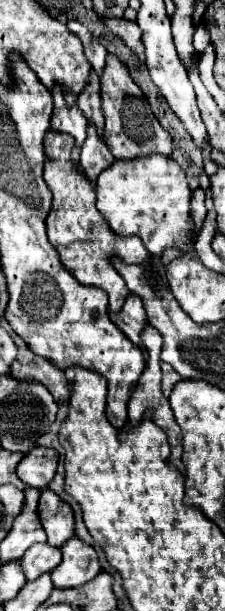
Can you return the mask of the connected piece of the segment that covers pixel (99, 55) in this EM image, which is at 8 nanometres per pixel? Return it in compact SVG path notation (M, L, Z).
M68 20L67 27L78 36L83 45L84 53L86 57L88 57L88 61L90 61L90 65L92 65L94 71L100 75L100 71L104 69L104 59L106 59L106 53L108 53L108 51L106 51L100 43L96 43L93 35L91 35L89 30L80 22Z

